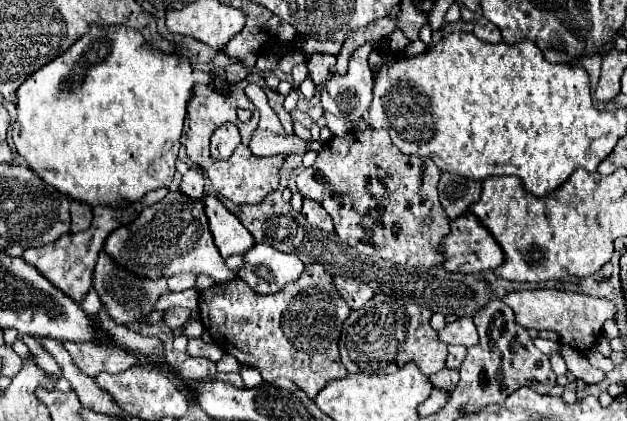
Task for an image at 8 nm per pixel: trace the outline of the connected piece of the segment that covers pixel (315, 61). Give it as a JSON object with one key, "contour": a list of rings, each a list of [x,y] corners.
{"contour":[[[314,52],[312,56],[308,56],[308,72],[310,72],[310,78],[314,80],[316,86],[324,84],[324,80],[328,80],[330,76],[330,66],[336,64],[336,58],[330,56],[330,54],[320,54],[320,52]]]}

